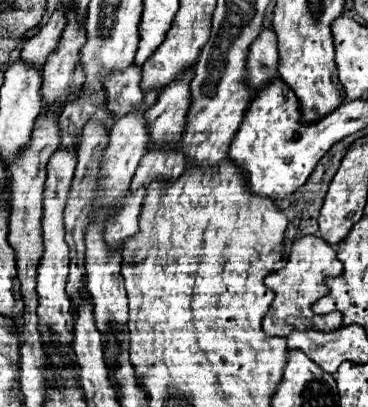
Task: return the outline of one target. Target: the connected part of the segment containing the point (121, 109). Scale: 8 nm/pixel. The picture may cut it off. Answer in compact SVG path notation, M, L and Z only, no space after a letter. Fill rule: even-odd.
M132 63L128 71L104 79L104 93L108 97L110 113L114 117L124 117L132 107L140 105L144 97L140 91L140 67Z

